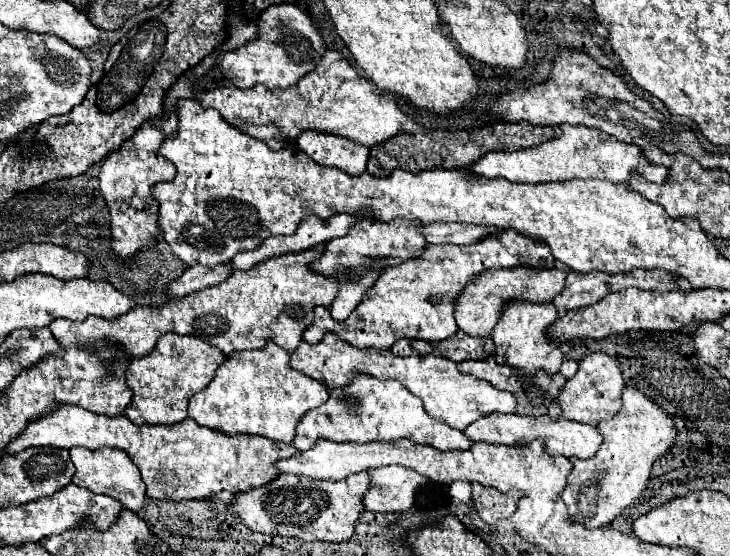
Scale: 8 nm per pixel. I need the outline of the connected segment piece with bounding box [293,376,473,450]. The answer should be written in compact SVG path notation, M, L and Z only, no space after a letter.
M357 376L347 388L329 392L329 400L307 412L307 416L299 422L293 446L297 450L309 450L319 438L359 444L371 440L393 442L409 438L419 444L429 444L437 450L467 450L473 446L473 440L467 438L461 430L447 426L443 420L431 418L425 412L419 396L407 392L403 384L397 380L371 380L371 376Z

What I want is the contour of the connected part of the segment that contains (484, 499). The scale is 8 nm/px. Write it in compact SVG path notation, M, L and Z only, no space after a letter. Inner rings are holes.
M473 484L473 502L479 512L479 516L489 522L497 524L517 510L517 502L521 498L519 490L509 490L509 492L499 492L495 488L487 488L481 484Z

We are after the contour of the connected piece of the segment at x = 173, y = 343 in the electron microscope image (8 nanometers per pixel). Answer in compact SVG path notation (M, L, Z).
M165 334L157 340L155 348L141 358L129 360L125 370L125 380L133 390L133 398L125 408L125 416L141 426L141 424L175 424L187 418L189 398L213 380L215 370L225 362L223 352L219 348L195 338L195 336L179 336Z

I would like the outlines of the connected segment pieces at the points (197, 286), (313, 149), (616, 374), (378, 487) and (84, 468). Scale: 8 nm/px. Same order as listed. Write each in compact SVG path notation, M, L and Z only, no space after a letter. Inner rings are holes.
M231 262L215 266L215 268L209 268L209 266L191 266L191 268L187 268L183 272L183 276L177 282L171 282L169 292L173 296L185 296L185 294L189 294L193 290L201 290L205 286L219 284L221 280L227 280L231 274L233 274Z
M303 132L297 146L317 164L339 168L351 176L359 176L367 168L369 148L343 136L323 132Z
M595 352L595 354L585 356L579 362L577 374L571 380L567 380L561 394L557 396L557 402L559 402L565 418L571 418L575 422L583 422L589 426L597 426L601 420L607 420L621 410L621 406L623 406L621 390L623 388L625 388L625 382L621 376L619 362L615 358L609 358L603 352Z
M403 466L373 468L371 492L365 496L365 508L371 512L405 512L413 506L419 488L433 484L429 478Z
M75 446L69 450L71 460L77 468L73 476L73 484L79 488L87 488L95 494L105 494L121 502L123 508L129 508L131 512L139 512L145 504L145 484L141 480L141 474L137 466L125 456L123 450L115 448L101 448L101 450L87 450L81 446Z

